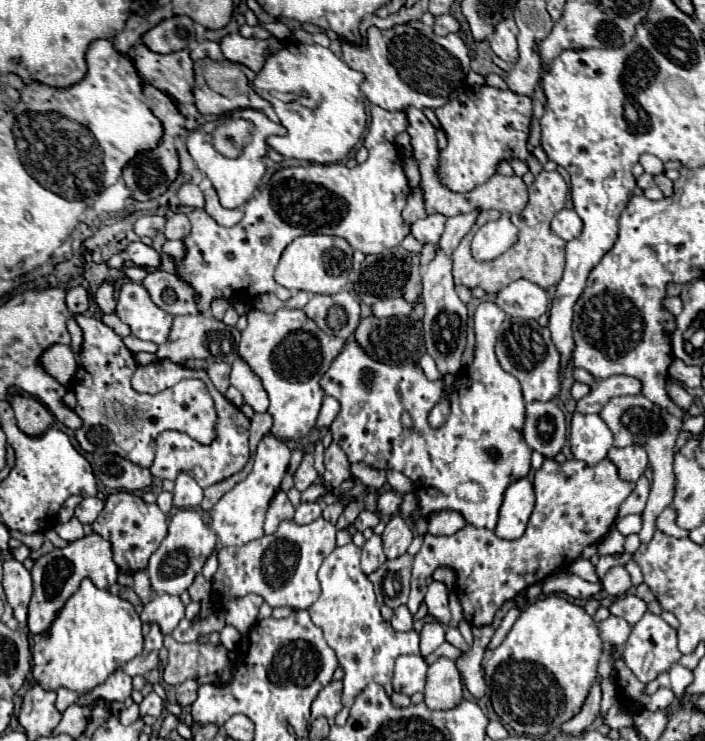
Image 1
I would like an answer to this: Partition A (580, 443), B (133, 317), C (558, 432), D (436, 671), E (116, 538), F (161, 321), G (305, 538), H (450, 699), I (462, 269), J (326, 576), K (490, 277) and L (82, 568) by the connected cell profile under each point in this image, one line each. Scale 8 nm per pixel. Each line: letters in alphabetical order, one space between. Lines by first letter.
A
B F
C
D H
E
G
I K
J
L

